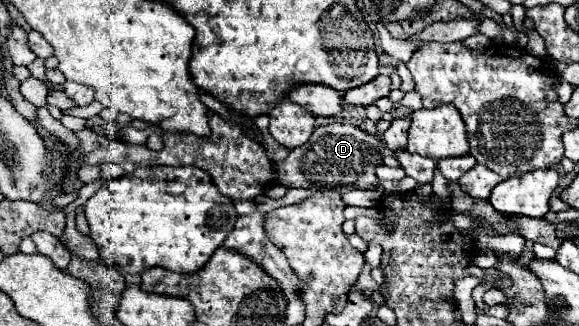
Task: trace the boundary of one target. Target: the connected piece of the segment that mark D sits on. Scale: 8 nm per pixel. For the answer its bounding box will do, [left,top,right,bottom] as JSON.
[275,120,385,194]

